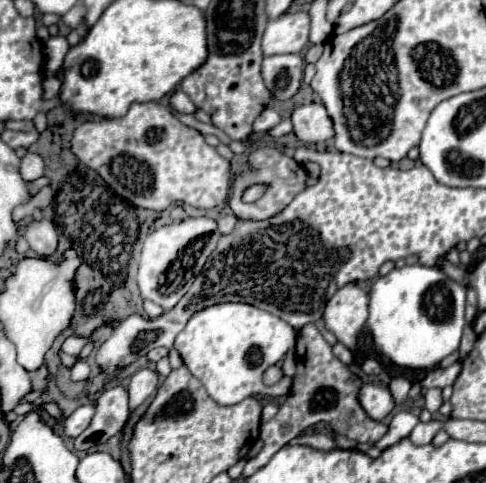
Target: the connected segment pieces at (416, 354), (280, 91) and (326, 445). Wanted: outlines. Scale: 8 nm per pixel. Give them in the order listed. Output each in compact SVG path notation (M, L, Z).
M405 265L393 269L389 275L379 277L369 291L369 319L367 327L373 335L375 347L387 355L397 367L403 369L431 369L437 367L441 359L455 353L465 327L465 287L449 279L443 271L423 267L423 265Z
M299 53L263 57L261 75L267 89L277 99L289 99L297 93L303 77L303 57Z
M315 433L315 435L299 435L293 445L307 445L311 449L319 449L319 451L331 451L331 449L337 449L337 443L333 437L329 435L321 435L321 433Z

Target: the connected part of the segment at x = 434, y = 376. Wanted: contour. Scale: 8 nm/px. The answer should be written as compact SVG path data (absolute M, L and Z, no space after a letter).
M453 363L451 367L447 369L433 369L425 375L425 379L419 381L419 385L423 389L429 389L429 387L447 387L447 385L453 385L457 375L461 373L461 363Z

